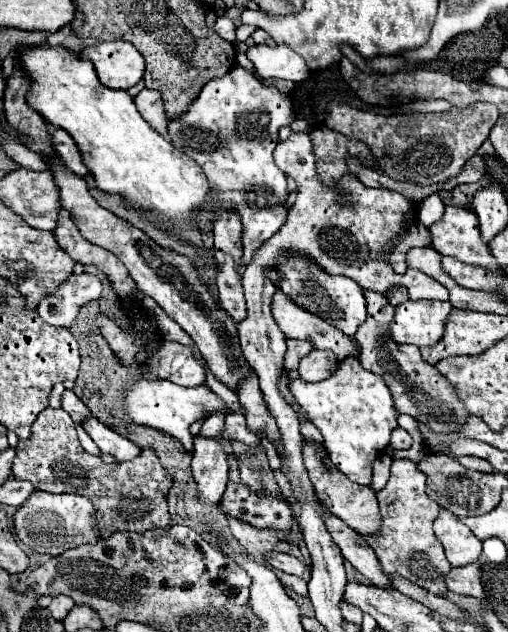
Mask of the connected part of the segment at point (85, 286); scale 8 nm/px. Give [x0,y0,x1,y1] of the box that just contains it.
[37,275,103,327]

